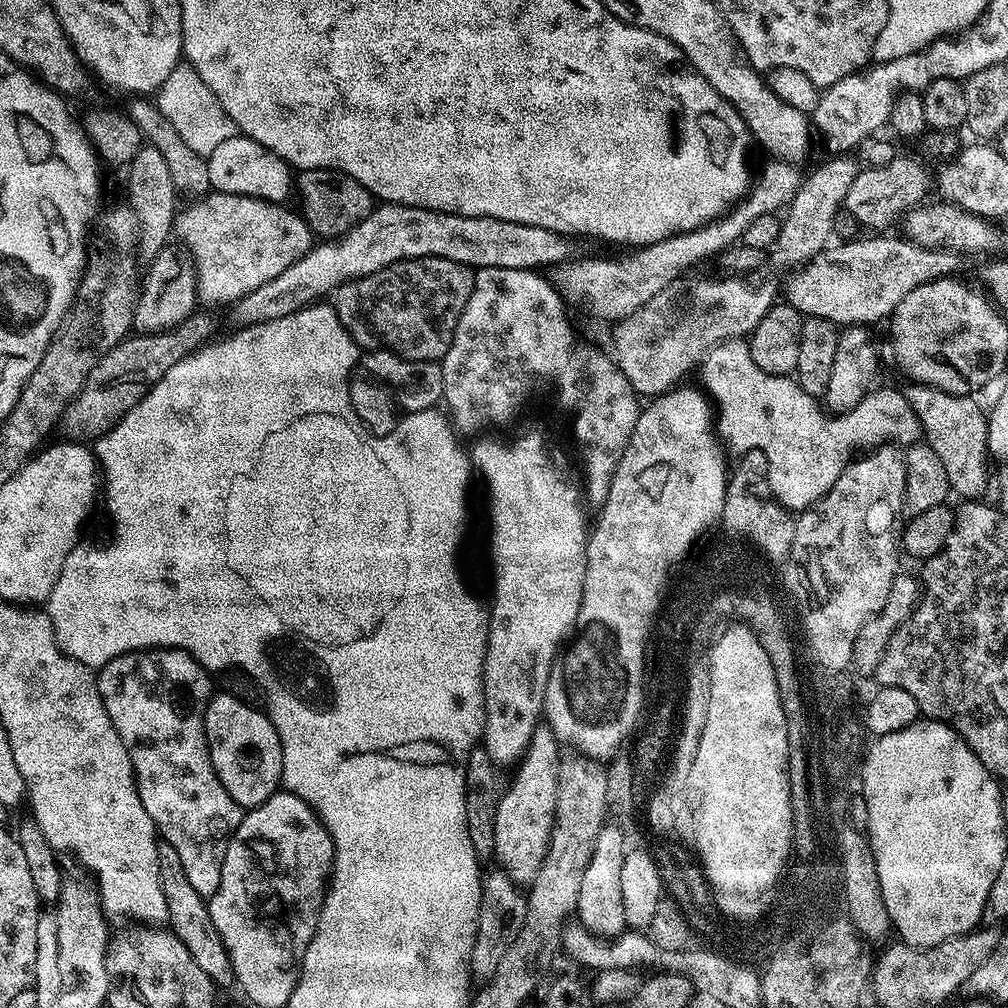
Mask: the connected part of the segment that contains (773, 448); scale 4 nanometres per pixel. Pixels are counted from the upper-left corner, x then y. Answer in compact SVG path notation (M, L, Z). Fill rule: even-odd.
M747 339L727 340L714 346L704 357L703 368L705 384L703 387L714 401L721 441L731 451L733 448L736 452L764 448L764 456L768 459L768 484L773 492L771 495L789 510L810 508L817 500L821 500L830 490L830 486L834 486L845 465L850 462L855 448L867 449L883 442L891 442L896 446L921 443L920 419L918 414L914 414L910 402L906 402L904 393L899 387L877 387L875 390L869 390L866 398L858 402L858 406L854 406L844 415L831 416L822 407L821 401L806 394L806 390L802 390L792 376L775 376L766 374L766 370L760 369L754 363L754 358L750 358Z

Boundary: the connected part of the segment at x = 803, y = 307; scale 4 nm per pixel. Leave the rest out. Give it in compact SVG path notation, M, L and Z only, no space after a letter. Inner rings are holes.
M872 234L869 240L852 240L849 244L833 243L825 248L803 265L799 273L801 276L789 288L787 285L787 303L793 304L805 317L826 318L837 326L873 326L879 320L887 321L898 302L902 302L910 290L918 290L918 286L926 282L955 277L963 273L960 272L963 268L972 264L973 257L963 252L953 252L950 248L923 248L913 240L899 240L896 236L888 235L892 234Z

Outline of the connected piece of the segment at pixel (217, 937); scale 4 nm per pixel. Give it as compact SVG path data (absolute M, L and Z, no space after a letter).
M163 842L158 846L158 862L162 874L162 890L166 894L166 906L168 907L167 927L190 950L194 963L206 973L217 989L233 987L236 984L234 974L234 962L230 962L230 954L226 950L226 942L222 942L222 934L218 934L214 926L214 918L210 918L208 900L186 878L186 870L182 870L182 858L174 846Z

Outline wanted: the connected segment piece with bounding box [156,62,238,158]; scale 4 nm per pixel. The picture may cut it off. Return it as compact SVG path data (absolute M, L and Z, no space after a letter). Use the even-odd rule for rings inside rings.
M181 62L171 72L170 78L156 94L156 105L161 114L170 122L178 136L199 156L208 157L225 140L238 134L236 123L230 118L217 95L206 85L192 64Z

